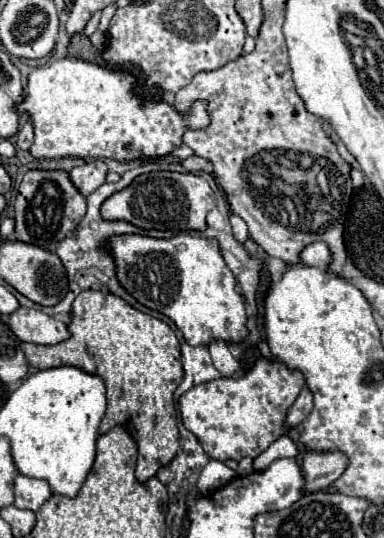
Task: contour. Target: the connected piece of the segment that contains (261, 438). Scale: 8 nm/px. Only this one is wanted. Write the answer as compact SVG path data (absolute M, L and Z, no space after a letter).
M259 358L251 370L247 370L241 378L217 378L199 386L193 386L179 398L179 412L183 426L193 432L203 446L205 454L213 460L241 460L241 458L257 458L263 454L275 440L279 440L289 428L285 426L287 410L293 406L299 390L305 386L305 378L299 370L287 368L283 362L275 358Z

